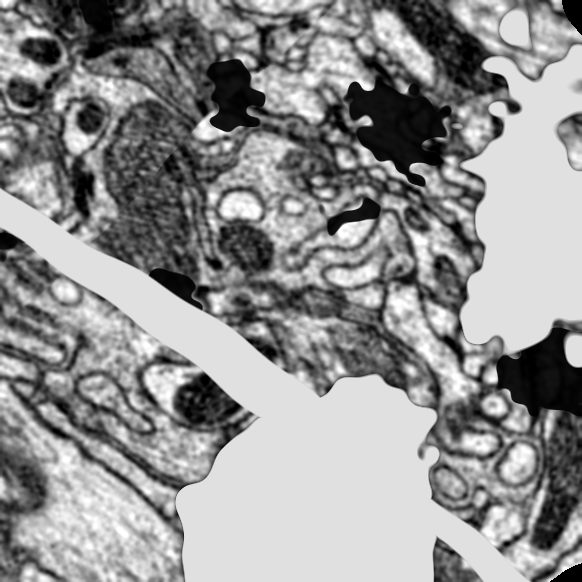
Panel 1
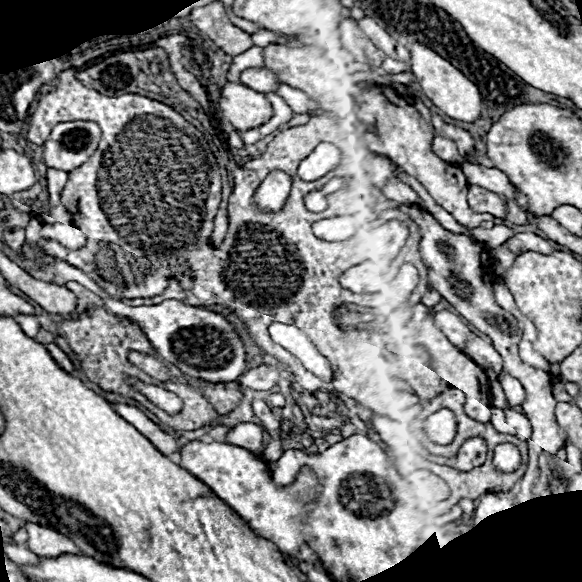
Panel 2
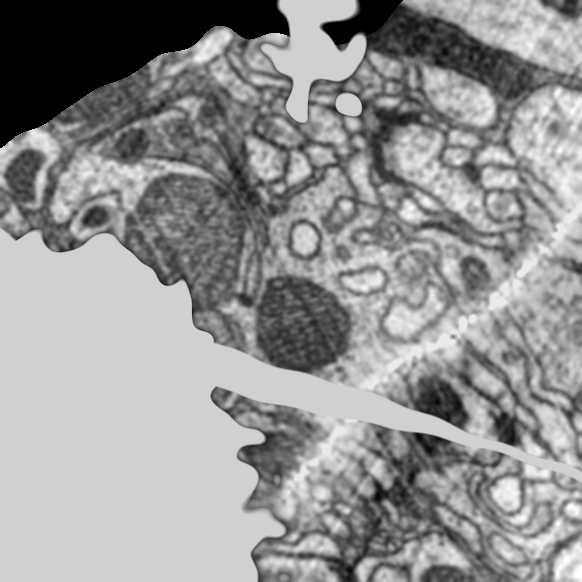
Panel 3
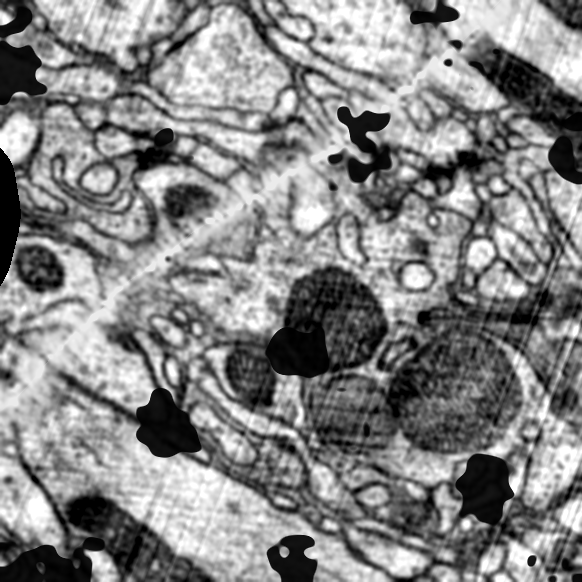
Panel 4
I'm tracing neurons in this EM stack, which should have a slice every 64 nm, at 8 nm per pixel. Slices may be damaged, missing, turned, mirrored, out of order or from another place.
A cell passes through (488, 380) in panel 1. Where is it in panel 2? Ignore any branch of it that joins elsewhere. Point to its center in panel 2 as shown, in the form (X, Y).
(513, 392)

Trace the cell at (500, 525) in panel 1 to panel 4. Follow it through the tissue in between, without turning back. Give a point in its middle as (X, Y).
(13, 144)

